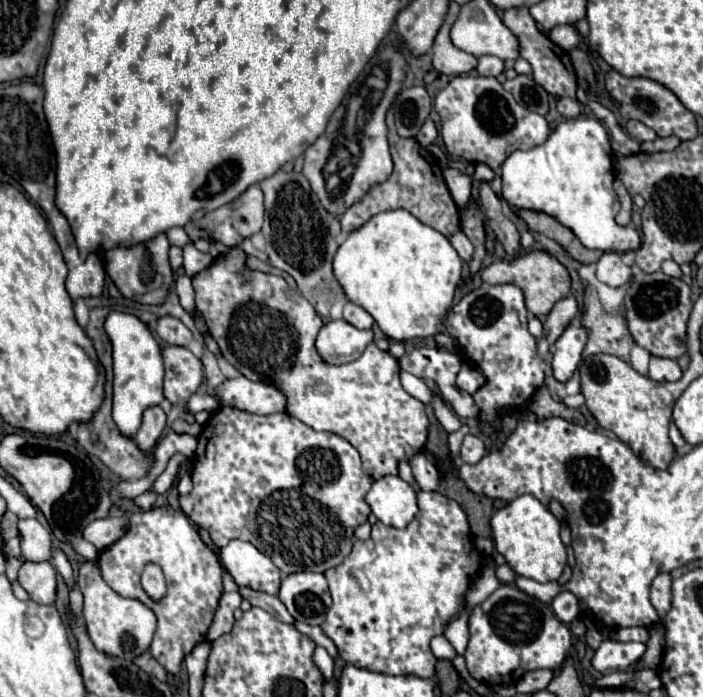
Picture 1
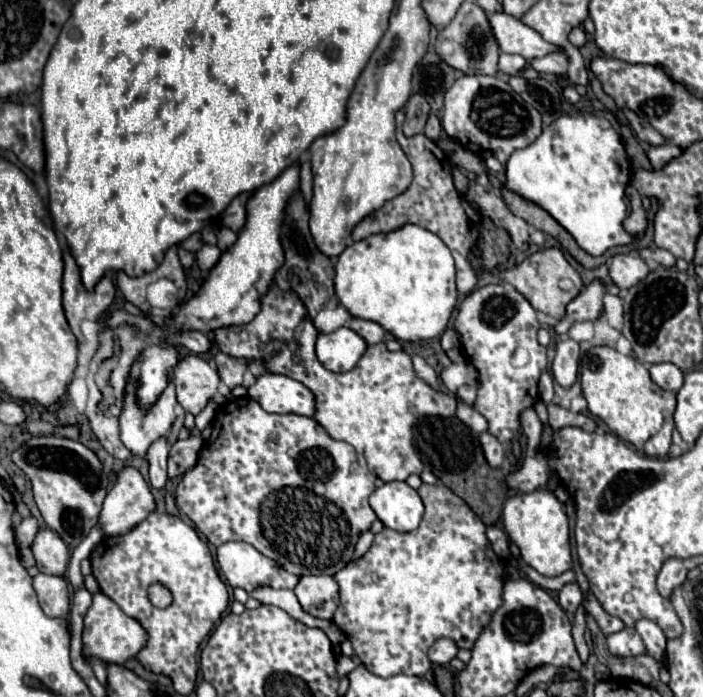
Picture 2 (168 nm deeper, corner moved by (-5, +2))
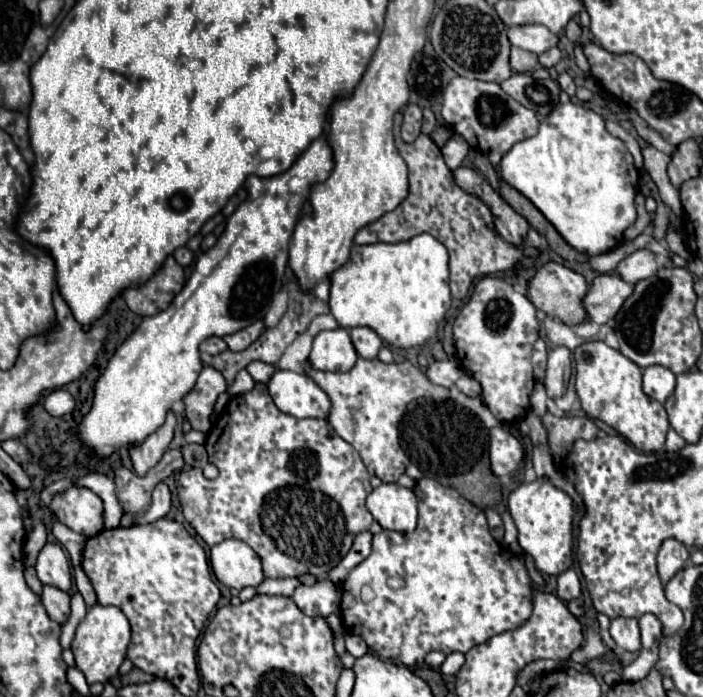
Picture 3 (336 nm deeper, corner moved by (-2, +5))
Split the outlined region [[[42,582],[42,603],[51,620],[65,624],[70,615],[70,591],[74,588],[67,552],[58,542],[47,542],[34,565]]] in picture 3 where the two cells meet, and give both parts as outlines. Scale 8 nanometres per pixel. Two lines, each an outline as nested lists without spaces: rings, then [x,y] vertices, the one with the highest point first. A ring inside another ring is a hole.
[[[46,541],[39,551],[34,568],[43,584],[68,593],[74,588],[69,557],[60,543]]]
[[[42,585],[42,603],[49,618],[58,624],[65,624],[70,615],[70,593],[55,586]]]

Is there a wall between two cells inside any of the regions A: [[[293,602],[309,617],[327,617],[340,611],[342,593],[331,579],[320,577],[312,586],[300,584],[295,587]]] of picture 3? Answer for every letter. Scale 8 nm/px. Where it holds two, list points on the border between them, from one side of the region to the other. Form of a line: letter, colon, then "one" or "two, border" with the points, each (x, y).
A: one

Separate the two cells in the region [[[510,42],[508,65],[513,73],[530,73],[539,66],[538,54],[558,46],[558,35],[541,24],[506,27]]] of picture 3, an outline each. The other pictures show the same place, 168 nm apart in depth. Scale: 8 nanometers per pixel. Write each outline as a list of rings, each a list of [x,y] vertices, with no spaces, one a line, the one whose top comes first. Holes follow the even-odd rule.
[[[527,24],[506,27],[511,47],[528,50],[532,54],[543,54],[553,46],[558,46],[558,35],[541,24]]]
[[[517,47],[510,48],[508,65],[513,73],[530,73],[539,66],[538,54]]]

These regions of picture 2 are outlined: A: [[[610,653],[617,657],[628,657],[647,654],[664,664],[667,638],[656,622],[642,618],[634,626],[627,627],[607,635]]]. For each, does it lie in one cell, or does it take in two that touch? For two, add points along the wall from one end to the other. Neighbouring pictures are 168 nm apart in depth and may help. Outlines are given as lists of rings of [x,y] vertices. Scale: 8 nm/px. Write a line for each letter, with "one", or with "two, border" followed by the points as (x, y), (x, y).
A: two, border (633, 626), (645, 647), (645, 653)

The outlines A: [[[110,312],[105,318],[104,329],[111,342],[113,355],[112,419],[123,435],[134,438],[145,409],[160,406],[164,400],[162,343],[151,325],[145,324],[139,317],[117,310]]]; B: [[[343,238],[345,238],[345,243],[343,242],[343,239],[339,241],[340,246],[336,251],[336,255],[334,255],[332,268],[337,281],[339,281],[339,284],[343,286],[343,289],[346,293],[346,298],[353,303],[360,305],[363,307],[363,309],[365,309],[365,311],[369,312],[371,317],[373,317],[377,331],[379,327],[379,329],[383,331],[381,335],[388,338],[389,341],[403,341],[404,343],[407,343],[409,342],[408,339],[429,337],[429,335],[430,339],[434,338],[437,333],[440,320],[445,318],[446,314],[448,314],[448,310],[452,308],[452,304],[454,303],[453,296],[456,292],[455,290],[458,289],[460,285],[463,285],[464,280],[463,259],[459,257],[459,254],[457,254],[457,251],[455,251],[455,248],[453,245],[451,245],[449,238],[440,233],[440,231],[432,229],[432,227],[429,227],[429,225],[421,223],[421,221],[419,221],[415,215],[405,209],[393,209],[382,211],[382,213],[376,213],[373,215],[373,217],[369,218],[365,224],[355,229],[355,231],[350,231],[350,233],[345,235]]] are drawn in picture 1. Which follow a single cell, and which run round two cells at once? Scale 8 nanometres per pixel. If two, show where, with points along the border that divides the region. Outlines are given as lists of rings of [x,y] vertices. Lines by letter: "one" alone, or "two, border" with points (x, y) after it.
A: one
B: one

